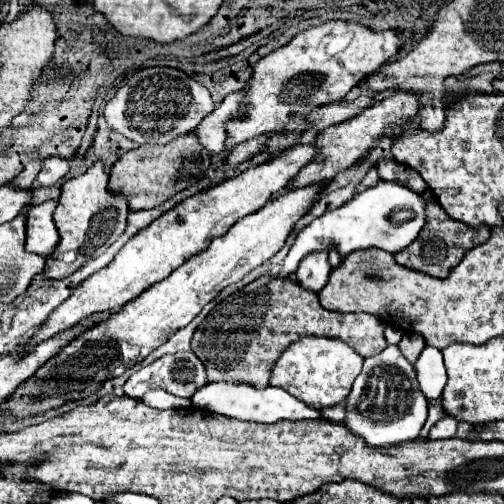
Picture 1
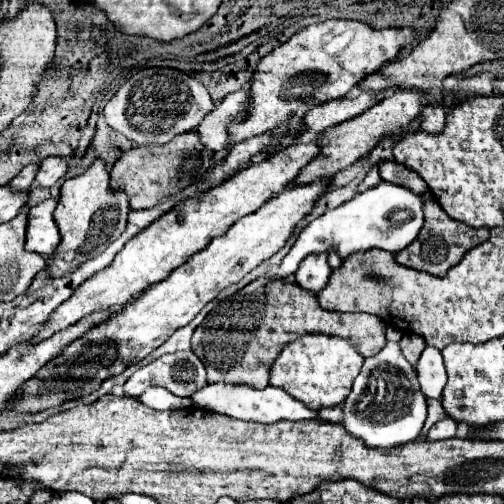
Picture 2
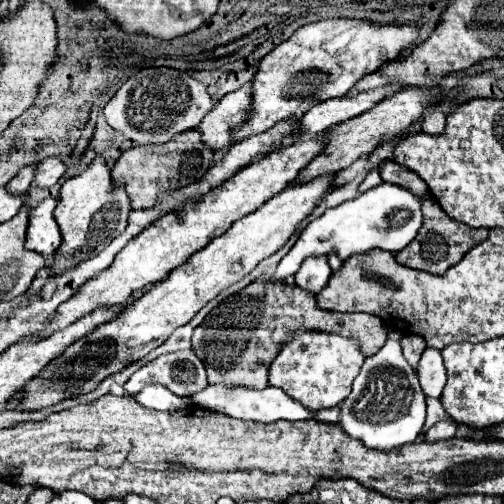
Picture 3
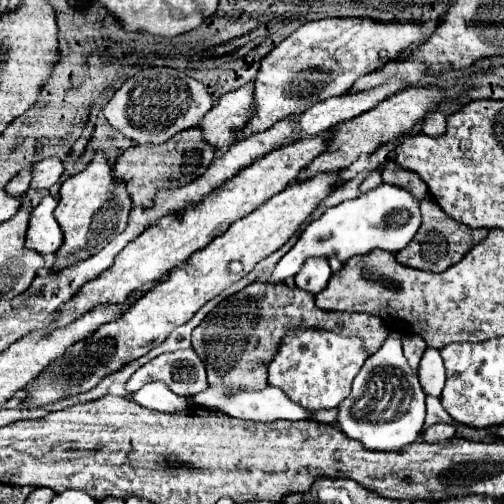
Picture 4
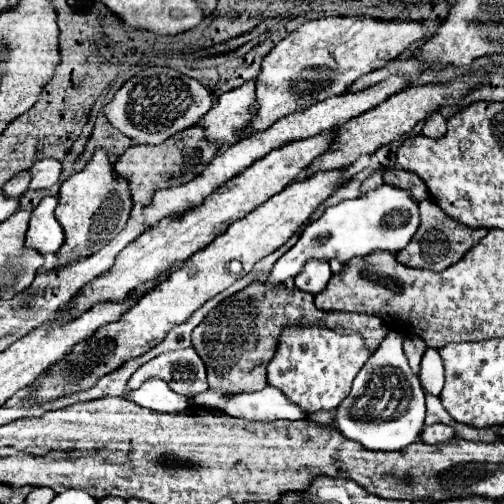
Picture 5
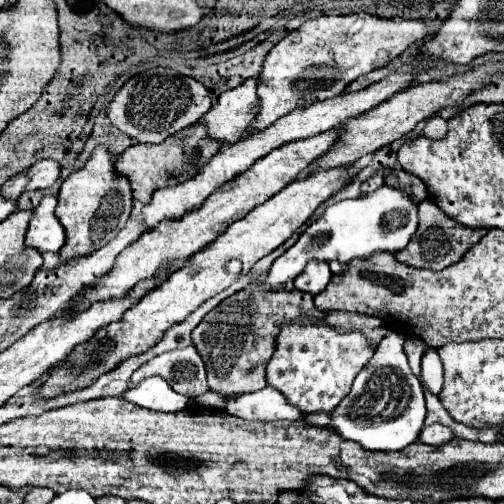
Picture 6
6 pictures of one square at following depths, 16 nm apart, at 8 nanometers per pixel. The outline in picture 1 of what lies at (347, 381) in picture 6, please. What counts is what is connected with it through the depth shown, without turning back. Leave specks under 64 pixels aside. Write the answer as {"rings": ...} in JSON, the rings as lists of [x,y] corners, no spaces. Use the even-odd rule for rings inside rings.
{"rings":[[[302,336],[276,362],[270,384],[284,388],[288,394],[312,404],[314,408],[336,406],[352,388],[352,382],[362,370],[362,356],[342,340],[326,340],[318,336]]]}

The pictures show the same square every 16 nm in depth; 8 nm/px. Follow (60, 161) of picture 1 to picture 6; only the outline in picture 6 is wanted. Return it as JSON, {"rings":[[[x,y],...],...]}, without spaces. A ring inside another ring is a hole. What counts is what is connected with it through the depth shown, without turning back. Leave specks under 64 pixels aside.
{"rings":[[[38,160],[34,166],[28,168],[28,190],[44,190],[50,188],[58,178],[60,178],[60,170],[62,166],[56,160]]]}

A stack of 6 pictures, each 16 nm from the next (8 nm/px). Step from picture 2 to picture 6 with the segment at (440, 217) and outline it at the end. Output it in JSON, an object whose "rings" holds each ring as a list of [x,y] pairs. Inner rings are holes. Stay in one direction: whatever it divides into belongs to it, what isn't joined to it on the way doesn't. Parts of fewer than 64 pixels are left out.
{"rings":[[[424,200],[418,204],[418,214],[420,214],[420,226],[418,226],[414,238],[410,240],[410,244],[404,250],[394,254],[398,262],[412,266],[412,268],[428,268],[428,270],[436,270],[436,272],[444,270],[450,264],[458,262],[488,232],[488,230],[474,230],[474,228],[468,228],[468,226],[452,220],[430,200]]]}

